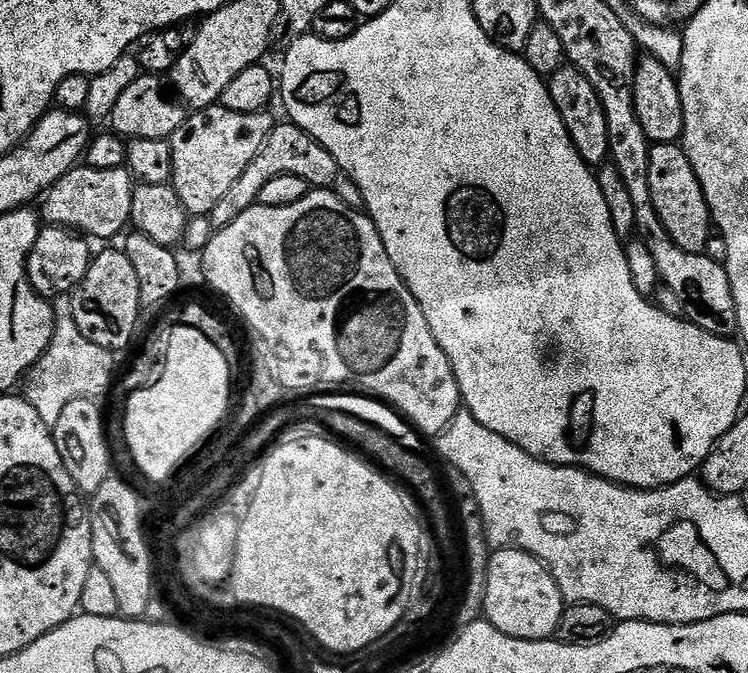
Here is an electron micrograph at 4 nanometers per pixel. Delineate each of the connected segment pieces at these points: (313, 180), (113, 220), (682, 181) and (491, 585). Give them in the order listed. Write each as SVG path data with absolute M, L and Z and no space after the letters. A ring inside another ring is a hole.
M277 123L273 127L272 133L268 135L268 141L264 143L262 150L254 158L254 162L250 162L250 166L246 166L246 170L242 170L238 182L234 182L234 186L230 186L230 190L223 196L222 202L218 202L218 206L214 206L210 217L213 229L219 230L230 226L230 222L242 218L242 214L246 214L246 210L255 208L262 194L262 186L266 186L266 182L270 182L270 178L278 178L282 174L294 174L298 178L306 178L306 182L313 189L328 190L342 175L338 162L334 162L334 154L326 151L297 124L283 123Z
M87 166L71 168L53 188L44 193L43 223L53 228L70 228L93 241L115 241L112 239L124 227L129 227L132 219L130 202L134 202L135 189L134 177L127 167L118 170L94 170Z
M679 143L652 144L650 194L654 210L658 210L658 218L662 218L662 226L666 226L670 238L674 238L674 242L682 246L682 250L704 252L708 246L708 239L714 235L712 212L698 182L698 174L694 174L694 166L690 166L690 158Z
M498 548L489 555L482 616L502 634L519 640L551 640L559 633L565 607L552 571L538 558L517 548Z

